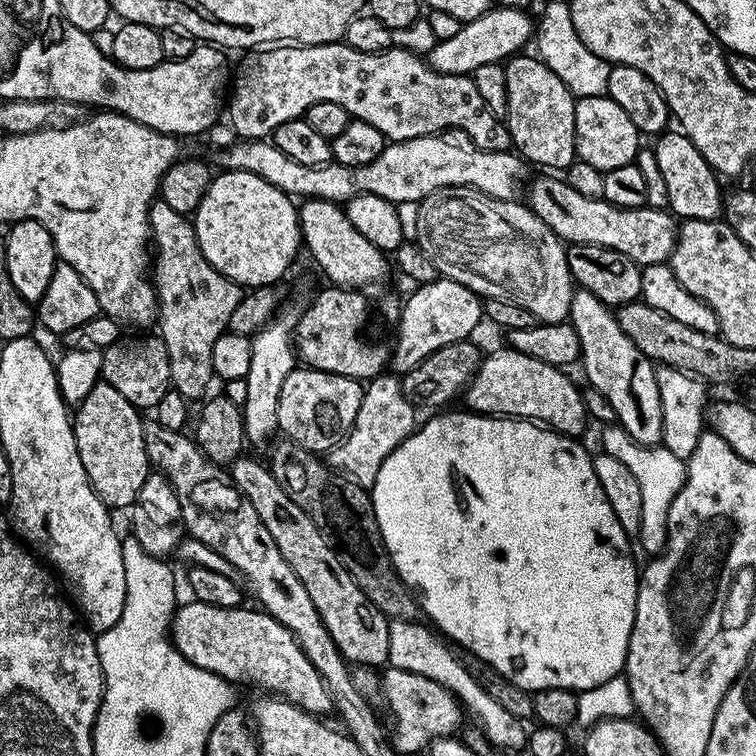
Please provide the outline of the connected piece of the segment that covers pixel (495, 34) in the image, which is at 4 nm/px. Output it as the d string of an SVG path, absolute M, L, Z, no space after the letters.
M489 7L486 14L461 23L458 34L454 34L454 38L435 41L431 45L432 53L426 56L427 63L435 72L470 74L478 70L478 66L486 66L489 62L498 64L507 61L523 49L520 47L528 39L530 41L533 39L534 20L528 15L525 10Z

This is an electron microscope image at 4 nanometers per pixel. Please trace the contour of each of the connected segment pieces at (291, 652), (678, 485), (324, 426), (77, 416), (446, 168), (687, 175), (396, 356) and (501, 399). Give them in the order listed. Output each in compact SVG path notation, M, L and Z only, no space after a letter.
M192 598L189 601L189 604L182 605L177 612L174 612L170 620L170 639L184 660L190 661L202 670L218 674L236 686L257 684L258 687L268 691L265 693L286 698L291 704L311 716L324 718L327 717L327 712L329 714L333 711L331 694L327 690L326 682L310 659L306 658L294 634L290 634L290 630L286 630L282 622L278 622L268 612L257 610L255 607L254 609L247 606L223 608L217 604L208 604L205 600Z
M619 423L610 424L599 429L600 448L606 454L618 458L618 462L626 467L638 478L638 487L642 489L642 526L638 544L648 551L648 554L658 554L664 549L664 543L668 537L668 515L670 514L670 502L682 490L684 479L688 473L685 461L674 458L670 450L662 446L649 446L634 442L630 434L621 428Z
M307 366L293 367L286 382L282 382L282 394L278 394L278 429L303 451L327 454L348 436L363 397L364 388L359 380Z
M105 382L98 383L94 390L90 390L90 394L86 394L84 400L75 405L72 433L78 446L78 458L82 458L82 470L86 470L86 478L98 498L109 510L131 509L138 498L138 490L142 490L142 482L146 482L150 475L141 409L131 405L114 386Z
M455 130L385 143L382 154L378 154L378 158L366 166L342 166L335 162L322 166L302 166L294 162L294 158L286 158L286 154L282 154L282 150L275 148L267 139L237 139L232 143L236 144L230 145L220 156L221 169L258 174L293 198L347 202L355 196L374 194L397 205L425 200L430 194L441 190L469 188L490 198L514 200L521 195L525 183L526 164L519 155L511 151L487 152L478 148L465 132Z
M665 130L655 140L652 152L657 159L663 181L666 182L668 208L673 217L681 221L721 219L724 210L724 196L719 184L721 181L706 162L706 158L702 158L698 146L694 146L694 142L690 142L690 138L679 130Z
M438 278L429 284L421 284L403 301L400 310L400 324L396 328L392 344L390 368L393 373L403 374L414 370L418 362L430 358L434 350L450 346L450 342L469 339L472 331L479 326L484 316L481 297L474 290L454 282Z
M501 346L497 352L492 352L480 361L480 369L474 374L471 384L463 393L471 411L482 416L499 416L501 418L523 418L533 422L539 422L547 426L553 432L558 432L573 438L579 437L580 431L590 424L588 411L584 409L584 393L574 381L568 377L569 373L563 368L555 368L546 362L538 362L538 358L530 358L530 354L522 354L518 350L507 346Z

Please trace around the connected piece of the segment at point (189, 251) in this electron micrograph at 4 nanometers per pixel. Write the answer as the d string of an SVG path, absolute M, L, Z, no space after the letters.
M157 199L153 203L150 214L148 215L148 227L150 229L150 240L154 245L154 263L150 268L150 279L156 286L156 307L158 309L158 337L165 343L166 353L169 355L170 364L170 380L171 387L178 393L185 396L190 402L200 402L209 395L212 380L214 381L214 373L212 371L212 355L214 354L214 342L218 342L218 338L223 336L228 331L228 323L230 322L230 314L234 314L234 306L238 306L242 295L241 285L235 284L230 278L223 276L218 270L214 270L214 266L210 266L210 262L206 262L206 254L202 254L202 250L198 246L198 238L193 221L187 215L178 210L173 210L172 207L166 206L166 202L162 199Z

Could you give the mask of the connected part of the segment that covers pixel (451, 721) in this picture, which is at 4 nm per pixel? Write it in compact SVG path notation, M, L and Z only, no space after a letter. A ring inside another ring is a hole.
M385 667L380 676L382 700L388 703L392 716L396 719L396 733L391 733L393 747L400 754L420 752L429 747L432 741L452 738L457 735L460 723L466 719L461 701L446 686L440 685L433 678L422 674ZM385 671L385 672L384 672Z

